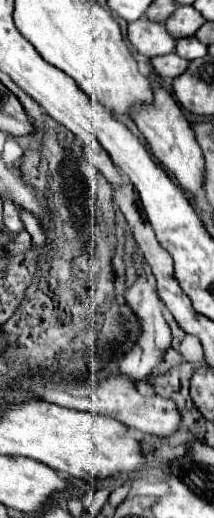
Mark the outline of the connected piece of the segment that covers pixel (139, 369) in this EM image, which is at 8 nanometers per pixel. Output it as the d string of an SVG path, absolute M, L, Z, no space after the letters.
M137 250L137 266L139 266L139 280L129 286L125 298L129 302L129 306L135 310L135 314L139 316L141 324L143 324L143 334L137 342L137 348L131 348L121 360L119 360L119 370L129 376L131 380L135 380L137 384L145 382L145 378L157 368L159 360L161 360L161 354L169 348L169 342L171 342L171 332L169 332L169 326L165 322L165 316L163 316L163 302L157 298L153 286L149 284L151 282L151 276L149 276L149 270L145 268L145 260L141 256L141 250Z

